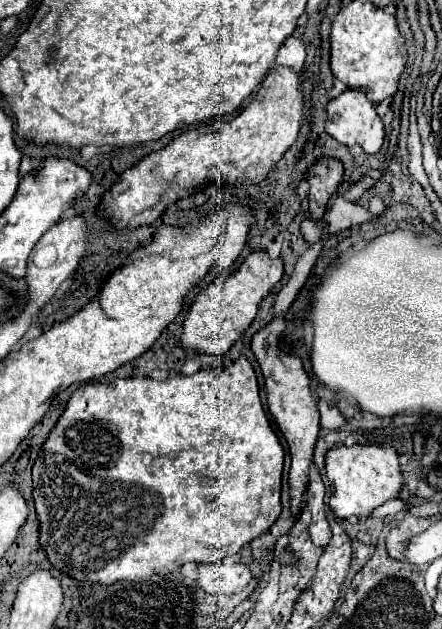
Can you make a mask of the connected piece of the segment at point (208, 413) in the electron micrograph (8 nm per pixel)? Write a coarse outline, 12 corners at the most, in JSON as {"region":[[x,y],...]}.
{"region":[[247,357],[73,391],[33,465],[79,581],[219,563],[281,513]]}

